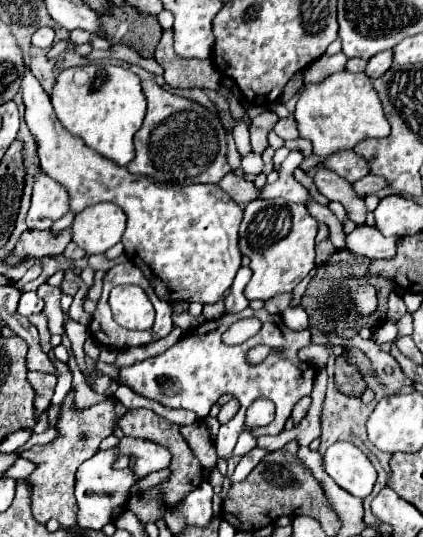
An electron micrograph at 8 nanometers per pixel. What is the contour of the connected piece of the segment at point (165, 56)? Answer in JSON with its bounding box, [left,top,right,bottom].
[155,31,223,91]

